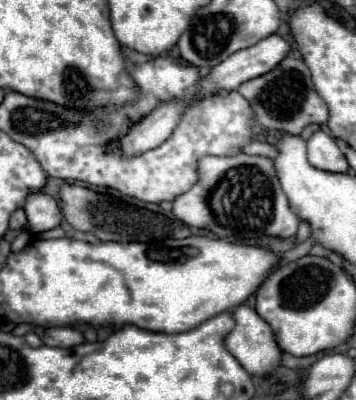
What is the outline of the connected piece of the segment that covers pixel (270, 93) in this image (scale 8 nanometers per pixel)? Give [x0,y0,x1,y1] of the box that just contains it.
[238,58,328,136]

